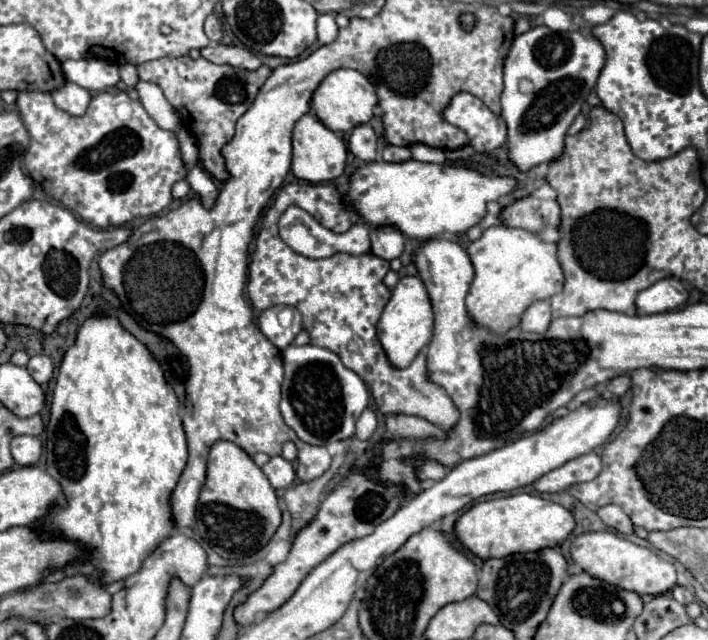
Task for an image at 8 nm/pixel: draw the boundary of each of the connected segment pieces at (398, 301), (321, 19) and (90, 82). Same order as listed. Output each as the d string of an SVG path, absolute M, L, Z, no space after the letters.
M418 275L402 277L394 287L392 297L386 303L382 317L378 321L378 339L388 355L388 361L398 369L408 367L412 359L418 355L418 351L432 339L432 329L432 303L428 303L428 291L424 291L422 279Z
M330 13L318 15L318 41L326 45L326 43L332 43L336 35L338 35L338 25L334 21L334 15Z
M102 59L64 61L62 69L68 81L78 83L88 91L104 91L108 87L114 87L120 81L118 65L106 63Z

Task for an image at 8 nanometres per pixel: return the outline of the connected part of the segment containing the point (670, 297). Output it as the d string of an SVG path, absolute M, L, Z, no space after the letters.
M668 277L668 279L660 279L658 283L640 291L636 297L636 307L638 307L640 315L662 313L662 311L672 311L672 309L682 307L686 303L686 299L688 299L688 291L682 285L682 281Z

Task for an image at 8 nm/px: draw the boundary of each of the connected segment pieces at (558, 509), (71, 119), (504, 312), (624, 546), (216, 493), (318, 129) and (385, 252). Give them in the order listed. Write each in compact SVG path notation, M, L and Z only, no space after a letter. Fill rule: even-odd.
M533 484L518 487L514 491L499 492L502 496L508 497L496 497L496 499L480 501L472 505L454 523L456 539L480 559L490 559L490 557L502 559L512 553L528 553L528 551L540 551L544 547L560 545L572 533L576 525L574 517L562 505L546 501L542 497L544 493L536 491ZM527 488L529 492L522 491Z
M20 91L16 107L26 131L30 133L30 147L24 155L24 165L30 177L42 187L42 191L78 213L92 227L120 227L134 219L158 215L172 203L172 185L188 175L176 135L160 129L142 103L132 101L126 93L98 93L92 97L88 111L80 117L60 111L52 103L52 95L42 91Z
M494 225L488 227L478 241L468 245L468 255L474 265L474 281L466 297L468 313L484 327L506 333L520 323L524 309L536 299L550 299L564 287L564 271L558 261L558 245L548 243L536 233Z
M594 531L574 537L570 545L572 559L592 577L598 577L620 589L634 591L638 595L662 595L676 585L676 567L658 557L654 551L634 545L632 541L620 537L612 531Z
M218 441L208 455L208 479L196 511L196 531L204 543L224 559L244 559L268 545L280 523L278 497L262 469L238 445Z
M306 113L296 125L292 133L292 173L298 179L310 181L310 183L322 183L322 181L332 181L344 173L346 167L346 155L348 149L344 141L338 137L338 133L330 131L314 113Z
M392 225L374 227L370 231L370 239L372 239L372 253L386 261L400 257L400 253L404 251L404 235Z

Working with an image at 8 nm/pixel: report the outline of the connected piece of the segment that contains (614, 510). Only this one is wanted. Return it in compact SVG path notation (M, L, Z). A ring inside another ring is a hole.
M604 505L596 513L608 527L616 529L618 533L624 533L624 535L632 533L632 521L618 505Z

